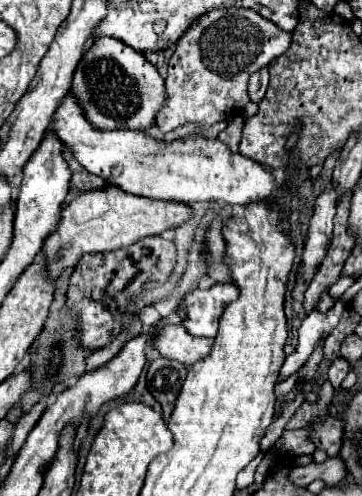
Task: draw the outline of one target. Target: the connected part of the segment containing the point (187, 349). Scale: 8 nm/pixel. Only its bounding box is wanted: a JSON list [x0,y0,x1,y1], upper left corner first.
[152,326,212,366]

